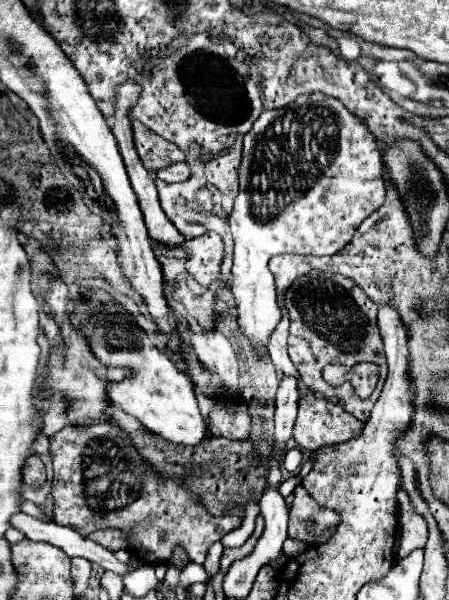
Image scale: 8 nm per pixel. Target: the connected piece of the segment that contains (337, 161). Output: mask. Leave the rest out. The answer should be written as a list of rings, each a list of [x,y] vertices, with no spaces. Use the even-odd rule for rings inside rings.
[[[322,93],[302,95],[292,105],[266,111],[258,117],[252,131],[244,137],[240,191],[230,213],[234,237],[232,295],[236,299],[238,327],[258,353],[266,349],[272,331],[282,319],[268,261],[280,253],[334,255],[352,239],[360,221],[384,203],[384,191],[384,163],[376,139],[368,133],[366,125],[348,113],[334,97],[324,97]]]

